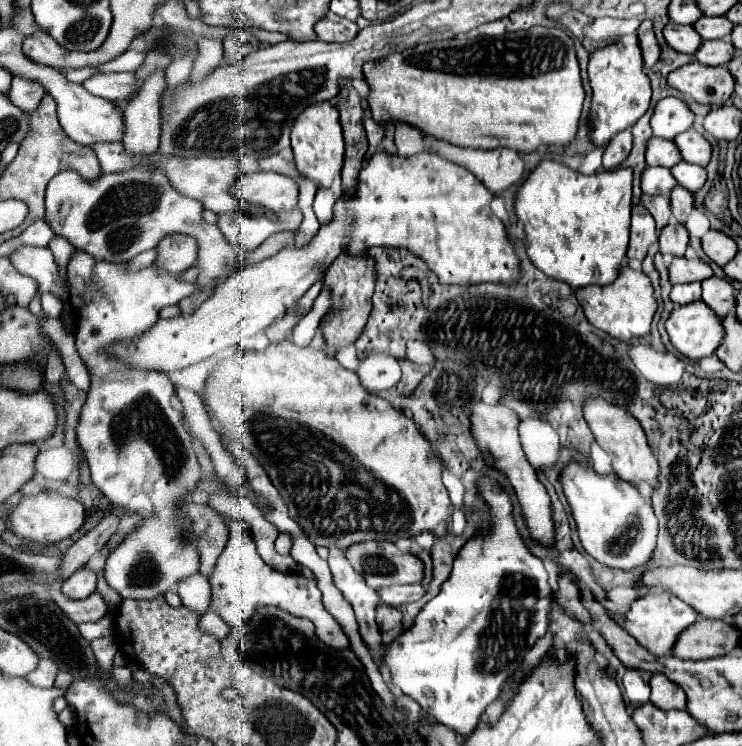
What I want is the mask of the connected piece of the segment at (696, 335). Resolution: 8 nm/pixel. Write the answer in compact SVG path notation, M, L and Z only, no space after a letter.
M701 300L675 308L665 326L671 344L691 360L711 356L723 340L723 320Z

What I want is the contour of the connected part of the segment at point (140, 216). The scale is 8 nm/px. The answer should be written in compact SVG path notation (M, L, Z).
M139 166L139 168L131 168L127 172L101 174L93 182L79 178L77 172L59 172L47 186L45 206L47 206L47 216L45 216L47 224L51 226L51 230L57 236L67 238L75 248L95 256L97 260L105 260L105 262L129 262L129 260L133 260L133 256L155 248L159 244L159 240L163 240L163 236L169 236L171 232L195 236L199 242L199 248L201 248L197 266L203 270L197 280L199 292L203 292L203 290L211 292L213 280L225 272L231 272L233 262L237 258L235 248L231 248L227 244L227 240L223 238L219 228L203 222L203 218L201 218L203 204L183 196L181 192L175 192L175 188L171 188L171 182L167 180L167 176L163 176L163 172L159 172L159 168Z

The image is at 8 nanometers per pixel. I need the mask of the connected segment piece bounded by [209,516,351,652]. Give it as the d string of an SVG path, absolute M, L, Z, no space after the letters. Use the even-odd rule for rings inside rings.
M229 516L227 524L229 524L229 542L223 550L223 554L217 560L215 572L211 574L209 582L211 582L211 606L213 610L229 624L229 626L237 626L243 624L251 618L253 610L259 604L273 604L279 606L281 610L307 618L315 624L317 628L317 636L331 646L335 652L349 648L349 636L345 634L345 630L341 628L341 624L327 612L327 608L321 602L321 592L317 588L315 578L305 578L301 572L279 572L271 566L267 566L259 554L255 552L255 542L251 538L251 530L249 524L243 520L233 520Z

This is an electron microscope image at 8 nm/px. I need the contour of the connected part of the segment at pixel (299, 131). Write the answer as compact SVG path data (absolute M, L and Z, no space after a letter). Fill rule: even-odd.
M319 102L319 104L309 106L295 120L295 126L293 126L293 132L291 132L291 146L293 146L297 170L305 178L317 182L321 188L331 188L335 176L341 174L343 154L345 154L339 114L337 114L335 106L331 102Z

